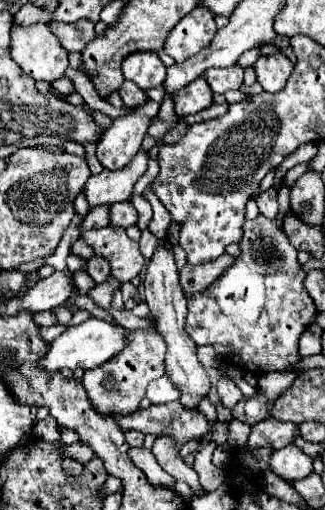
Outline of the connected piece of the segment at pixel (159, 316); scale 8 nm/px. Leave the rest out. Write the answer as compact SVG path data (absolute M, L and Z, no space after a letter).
M167 238L159 240L159 246L155 254L151 256L145 272L145 302L149 304L151 316L157 320L157 330L167 342L167 356L165 356L165 366L167 366L167 376L181 388L181 404L187 408L197 408L199 398L207 396L209 392L209 378L205 374L205 368L195 356L195 342L187 336L185 332L185 316L187 316L187 298L181 292L179 284L179 274L175 266L173 252L167 246Z

